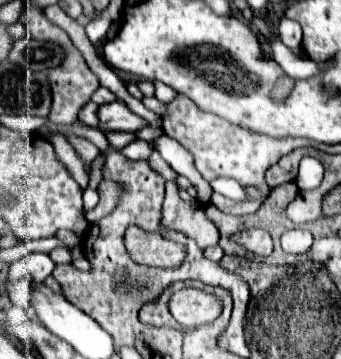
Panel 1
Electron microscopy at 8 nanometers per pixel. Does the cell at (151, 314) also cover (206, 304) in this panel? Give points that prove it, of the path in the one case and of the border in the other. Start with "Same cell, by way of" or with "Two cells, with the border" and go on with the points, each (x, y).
Two cells, with the border (177, 321), (177, 319), (170, 313), (169, 302), (172, 298), (172, 295), (175, 294), (175, 292), (177, 292), (178, 289), (184, 288)

